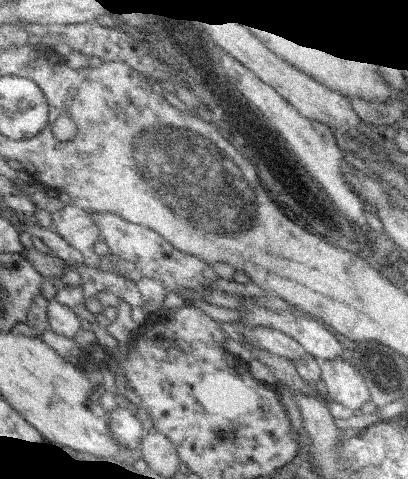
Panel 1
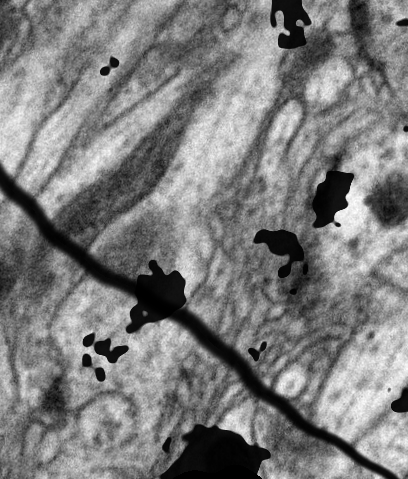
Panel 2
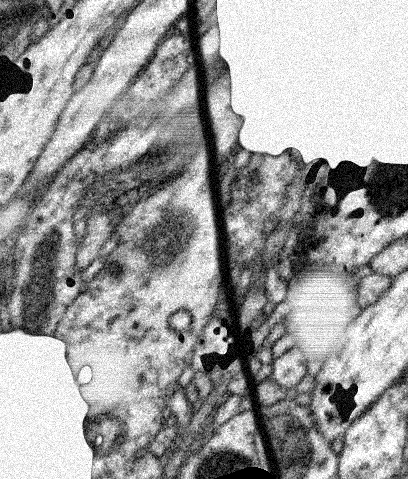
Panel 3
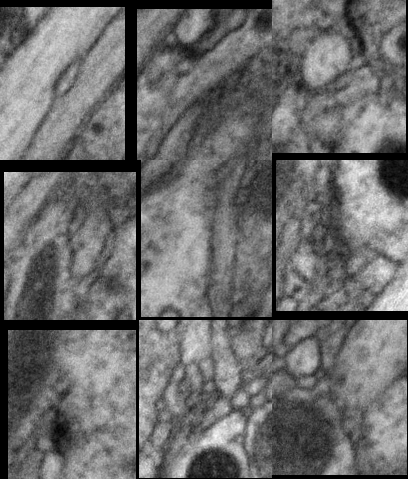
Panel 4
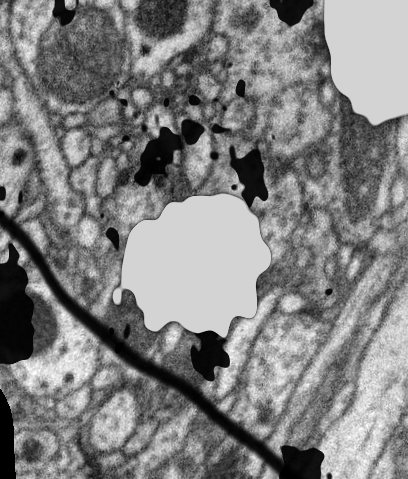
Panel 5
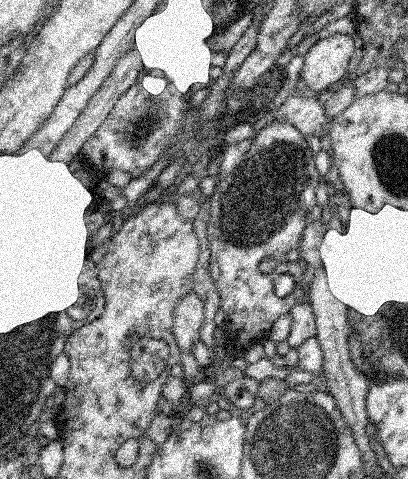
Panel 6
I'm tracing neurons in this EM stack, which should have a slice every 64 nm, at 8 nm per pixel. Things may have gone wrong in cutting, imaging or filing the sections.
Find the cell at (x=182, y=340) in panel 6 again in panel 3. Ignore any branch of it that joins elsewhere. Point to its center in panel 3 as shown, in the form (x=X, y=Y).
(x=216, y=344)

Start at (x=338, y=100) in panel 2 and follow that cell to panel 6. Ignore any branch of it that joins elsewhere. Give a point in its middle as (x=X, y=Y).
(x=329, y=60)

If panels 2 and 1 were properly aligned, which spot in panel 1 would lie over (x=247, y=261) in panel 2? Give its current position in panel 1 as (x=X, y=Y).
(x=190, y=292)

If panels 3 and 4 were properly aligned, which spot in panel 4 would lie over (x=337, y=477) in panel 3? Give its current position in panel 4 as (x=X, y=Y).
(x=353, y=469)

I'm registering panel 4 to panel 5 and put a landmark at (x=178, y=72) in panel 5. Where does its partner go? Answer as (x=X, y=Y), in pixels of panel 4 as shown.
(x=202, y=414)

